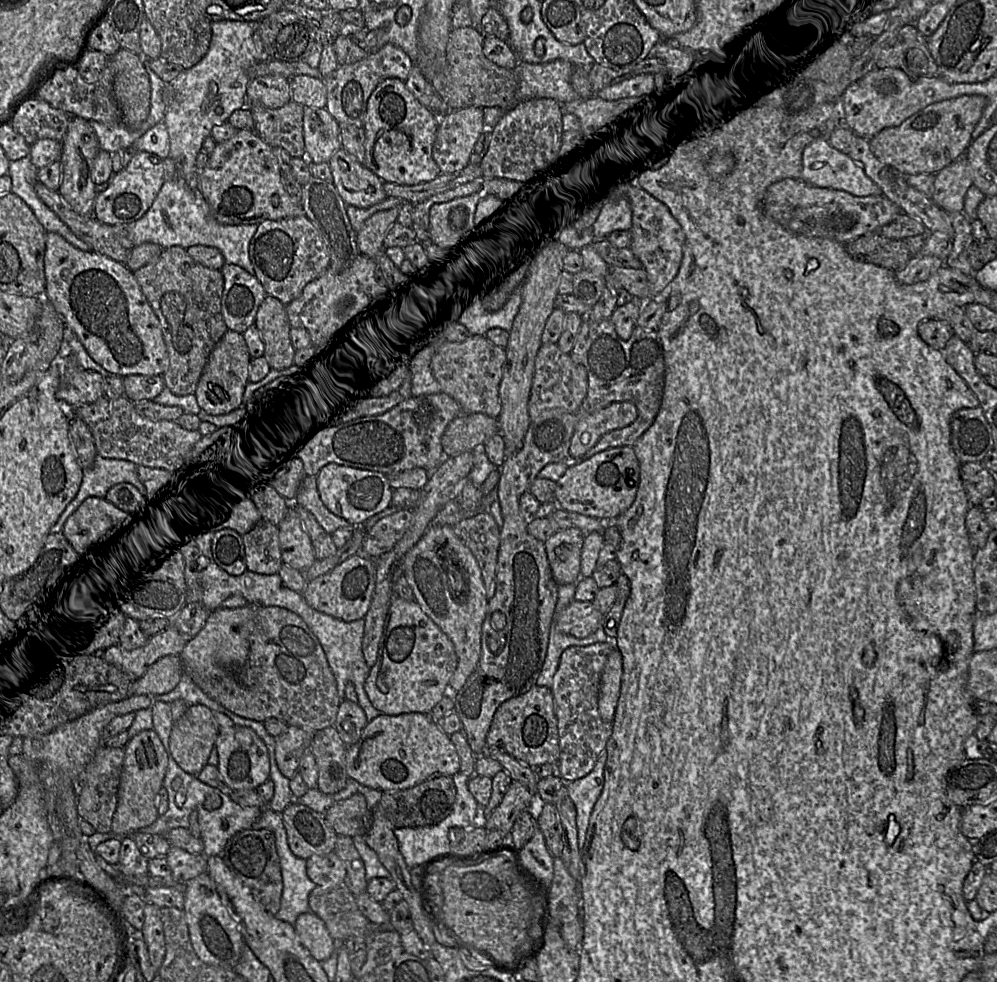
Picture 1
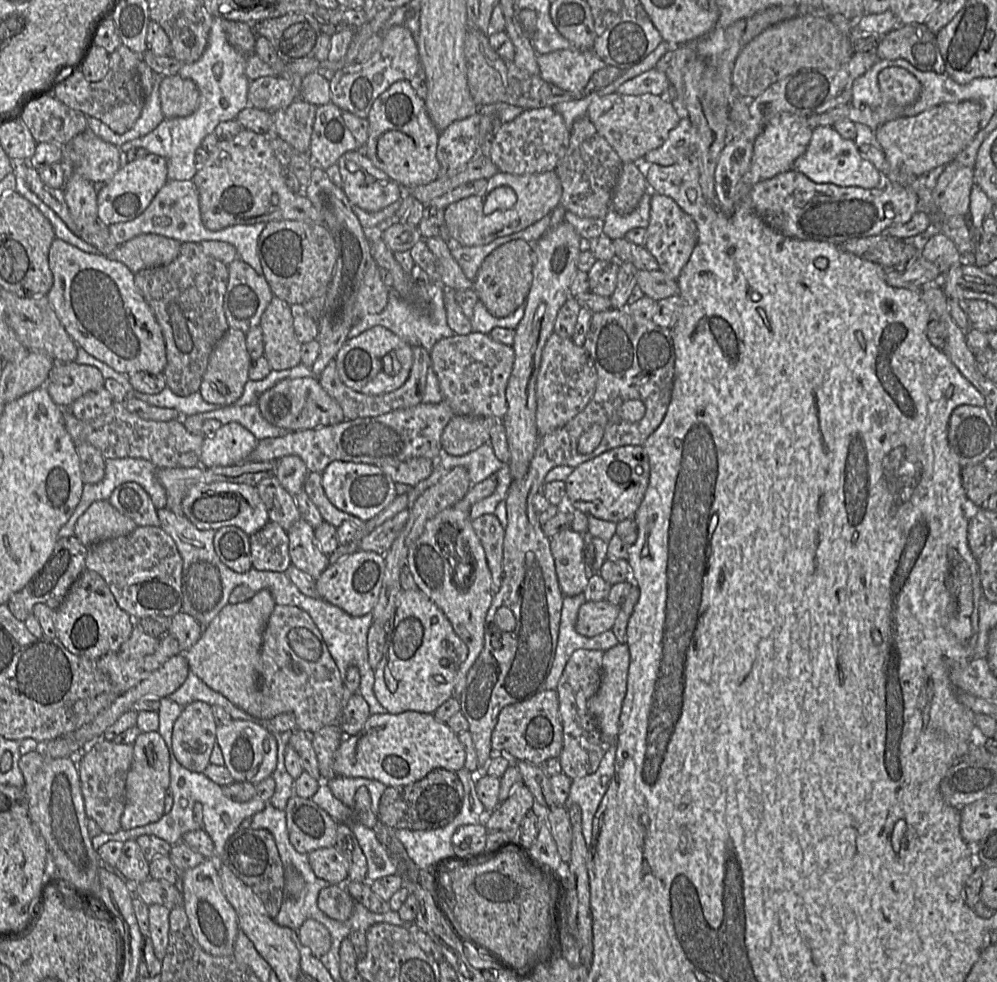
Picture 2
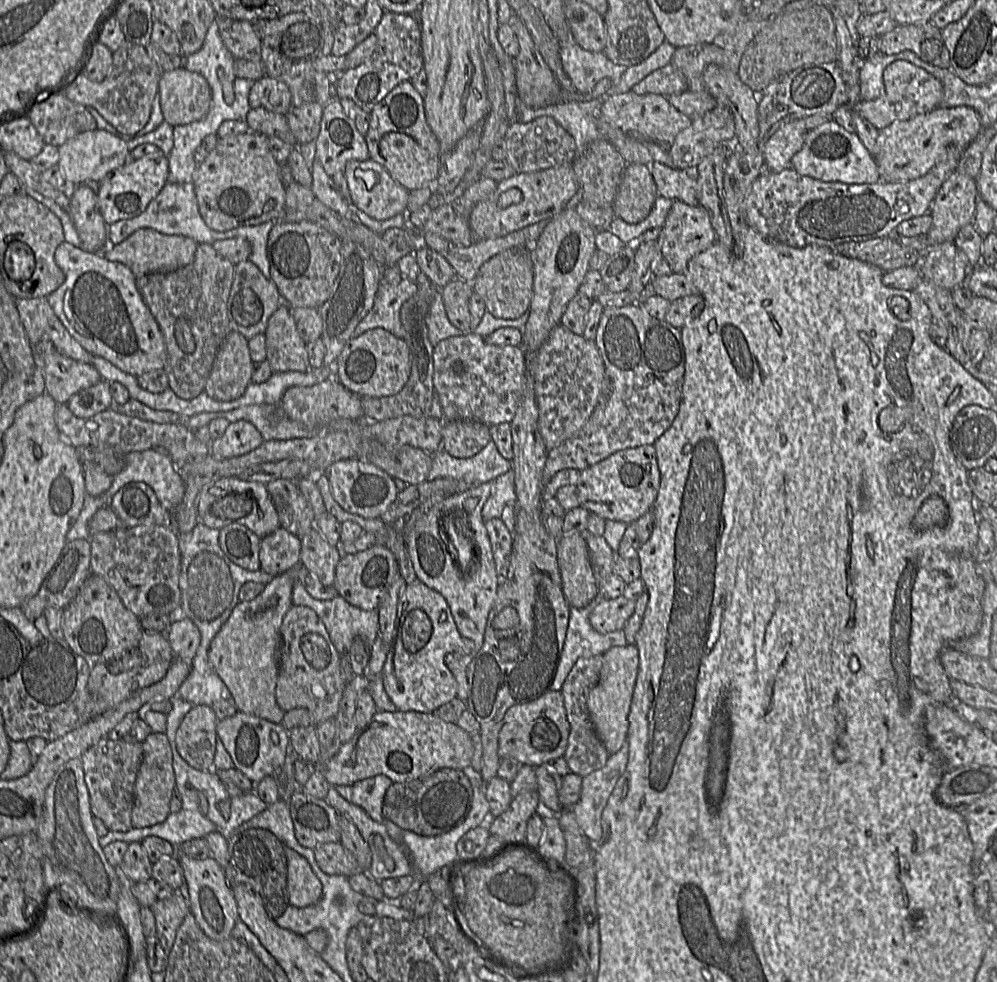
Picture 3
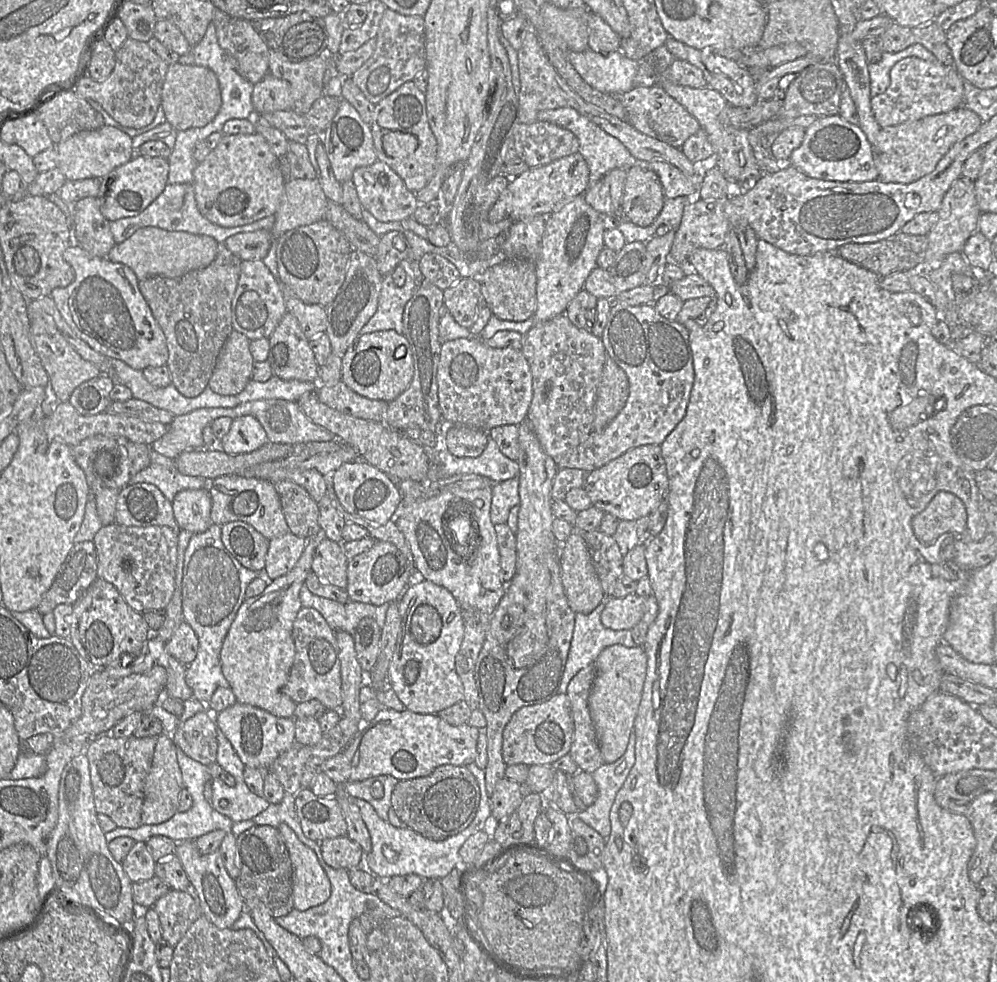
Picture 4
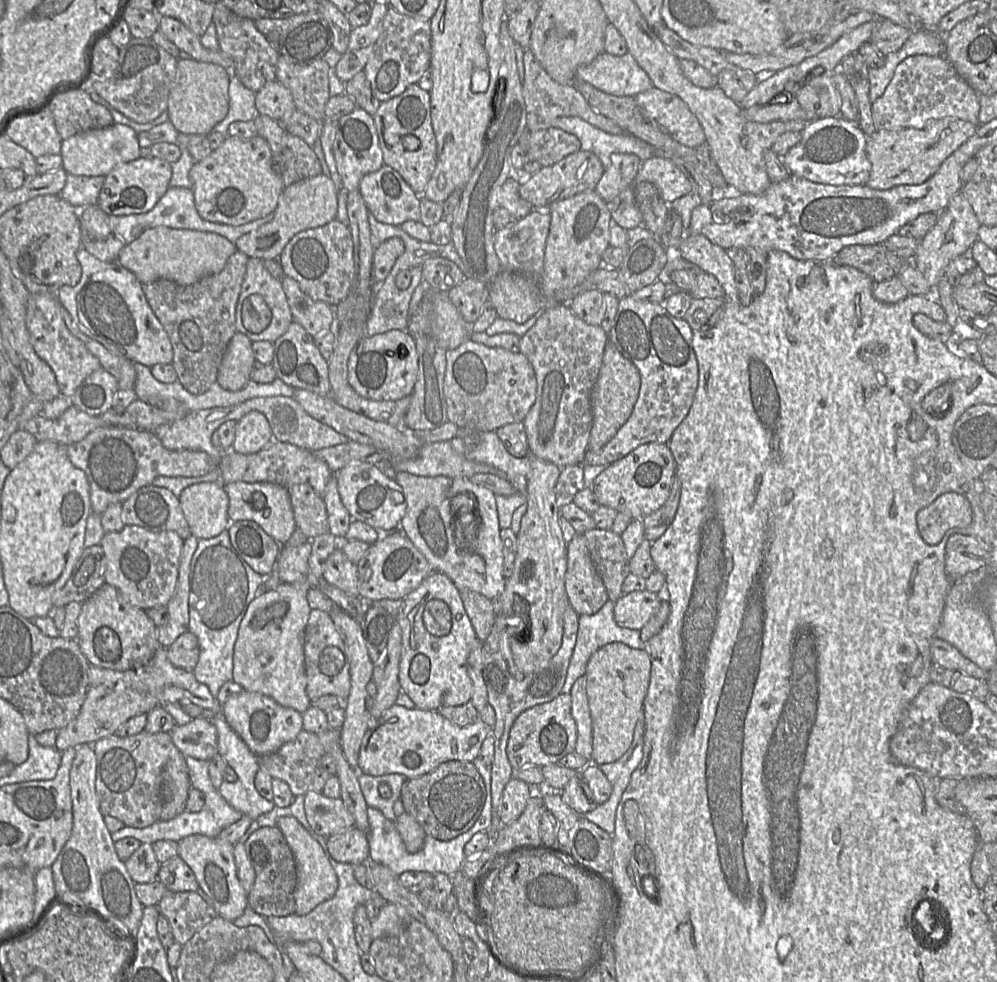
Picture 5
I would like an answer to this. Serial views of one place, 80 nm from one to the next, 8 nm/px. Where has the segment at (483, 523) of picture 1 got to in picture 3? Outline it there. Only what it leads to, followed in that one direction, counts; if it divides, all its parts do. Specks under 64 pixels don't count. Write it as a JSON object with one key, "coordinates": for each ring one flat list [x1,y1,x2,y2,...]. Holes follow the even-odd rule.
{"coordinates":[[500,518,485,521,496,565,497,580,501,586,508,575,513,545,513,534]]}

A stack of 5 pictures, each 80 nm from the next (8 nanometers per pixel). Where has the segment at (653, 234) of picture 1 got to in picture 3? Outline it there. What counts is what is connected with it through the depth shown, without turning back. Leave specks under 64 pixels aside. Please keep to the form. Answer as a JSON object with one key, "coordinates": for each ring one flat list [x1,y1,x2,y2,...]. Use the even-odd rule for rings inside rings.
{"coordinates":[[674,200,657,241,661,255,672,272,682,274,685,273,689,261,696,254,706,250,716,242,716,233,712,227,710,216,703,206,690,206,682,201]]}

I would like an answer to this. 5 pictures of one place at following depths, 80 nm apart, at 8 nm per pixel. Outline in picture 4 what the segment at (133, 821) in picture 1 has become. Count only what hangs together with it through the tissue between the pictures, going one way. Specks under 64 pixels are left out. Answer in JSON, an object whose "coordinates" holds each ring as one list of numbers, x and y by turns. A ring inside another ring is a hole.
{"coordinates":[[163,733,157,737,151,767,144,782,142,825,157,825,172,818,178,812,179,797,183,789,182,773,177,760,177,746,171,734]]}

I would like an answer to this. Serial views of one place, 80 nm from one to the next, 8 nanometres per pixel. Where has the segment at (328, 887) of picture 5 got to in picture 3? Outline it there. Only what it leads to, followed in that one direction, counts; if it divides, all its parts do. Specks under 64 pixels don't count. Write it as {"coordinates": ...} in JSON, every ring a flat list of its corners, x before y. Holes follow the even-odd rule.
{"coordinates":[[285,847,285,855,289,904,300,908,316,904,322,897,322,883,309,862,289,847]]}

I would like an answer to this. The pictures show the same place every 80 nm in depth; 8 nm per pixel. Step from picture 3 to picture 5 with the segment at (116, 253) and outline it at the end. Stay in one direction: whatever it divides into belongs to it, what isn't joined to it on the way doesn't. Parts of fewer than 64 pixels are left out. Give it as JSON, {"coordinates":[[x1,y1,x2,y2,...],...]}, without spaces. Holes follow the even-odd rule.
{"coordinates":[[157,226,145,230,136,240,125,245,116,262,130,270,142,284,167,279,180,285,191,285,221,272,236,251,235,243,213,232]]}

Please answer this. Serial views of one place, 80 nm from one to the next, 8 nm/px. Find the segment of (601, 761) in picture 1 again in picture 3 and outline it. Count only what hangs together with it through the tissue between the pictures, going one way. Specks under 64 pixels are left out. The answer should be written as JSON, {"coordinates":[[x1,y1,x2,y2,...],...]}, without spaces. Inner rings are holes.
{"coordinates":[[625,739,620,750,608,756,603,767,582,777,580,797,571,810,590,843,597,843,602,836,601,815,625,770,628,753,628,741]]}

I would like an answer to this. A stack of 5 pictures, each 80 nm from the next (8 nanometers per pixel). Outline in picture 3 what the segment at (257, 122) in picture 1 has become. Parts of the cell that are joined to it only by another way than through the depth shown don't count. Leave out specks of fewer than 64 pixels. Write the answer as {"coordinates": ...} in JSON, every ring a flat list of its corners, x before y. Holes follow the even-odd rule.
{"coordinates":[[316,101,292,106,285,114,296,145,315,141,321,127,324,106]]}

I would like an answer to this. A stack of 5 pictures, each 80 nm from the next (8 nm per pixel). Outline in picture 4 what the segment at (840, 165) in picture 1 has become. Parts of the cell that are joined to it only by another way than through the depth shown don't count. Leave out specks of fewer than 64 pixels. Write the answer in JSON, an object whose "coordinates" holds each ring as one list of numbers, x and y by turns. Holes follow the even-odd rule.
{"coordinates":[[839,114,819,117,809,126,802,144,791,153,786,164,820,180,861,183,878,178,873,147,865,133,859,125,847,122]]}

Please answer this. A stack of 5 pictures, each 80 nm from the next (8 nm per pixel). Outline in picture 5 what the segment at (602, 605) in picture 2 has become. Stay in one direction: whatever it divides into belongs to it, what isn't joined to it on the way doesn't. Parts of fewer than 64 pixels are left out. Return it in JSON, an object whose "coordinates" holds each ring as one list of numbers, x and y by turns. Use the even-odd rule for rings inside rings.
{"coordinates":[[634,591,614,602,613,616,621,628,641,630,660,605,660,597,653,592]]}

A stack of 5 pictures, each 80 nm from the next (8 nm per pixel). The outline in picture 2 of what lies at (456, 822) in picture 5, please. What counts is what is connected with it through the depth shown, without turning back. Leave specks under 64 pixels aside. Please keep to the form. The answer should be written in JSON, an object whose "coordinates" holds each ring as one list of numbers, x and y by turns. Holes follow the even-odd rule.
{"coordinates":[[437,768,406,786,388,786,383,792,378,819,393,829,433,830,445,827,461,811,464,788,456,772]]}

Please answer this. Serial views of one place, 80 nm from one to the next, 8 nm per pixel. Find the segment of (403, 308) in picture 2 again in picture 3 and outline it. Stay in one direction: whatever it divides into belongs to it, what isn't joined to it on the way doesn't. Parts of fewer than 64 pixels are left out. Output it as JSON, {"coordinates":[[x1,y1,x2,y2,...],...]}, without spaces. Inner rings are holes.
{"coordinates":[[403,278,398,285,392,285,381,279,372,310,357,325,353,338,374,328,384,328,396,337,405,340,405,329,400,318,402,305,413,297,418,291,418,285,411,280],[441,289,437,291,435,294,429,311,426,315,426,324,428,327,428,336,429,340,432,343,432,345,435,347,440,341,447,339,449,337,454,337,454,336,461,336,464,334,469,334,469,333,464,333,460,329,456,328,449,320,447,311,445,308,443,296,442,296,442,291]]}

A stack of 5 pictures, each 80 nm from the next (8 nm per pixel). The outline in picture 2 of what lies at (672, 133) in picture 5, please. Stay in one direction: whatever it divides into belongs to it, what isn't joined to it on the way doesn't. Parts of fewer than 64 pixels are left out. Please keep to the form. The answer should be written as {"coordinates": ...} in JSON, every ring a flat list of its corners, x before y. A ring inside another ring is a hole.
{"coordinates":[[617,92,598,95,591,102,586,116,624,164,642,159,648,151,660,147,667,140,670,131,681,121,670,101,660,95,625,95]]}

